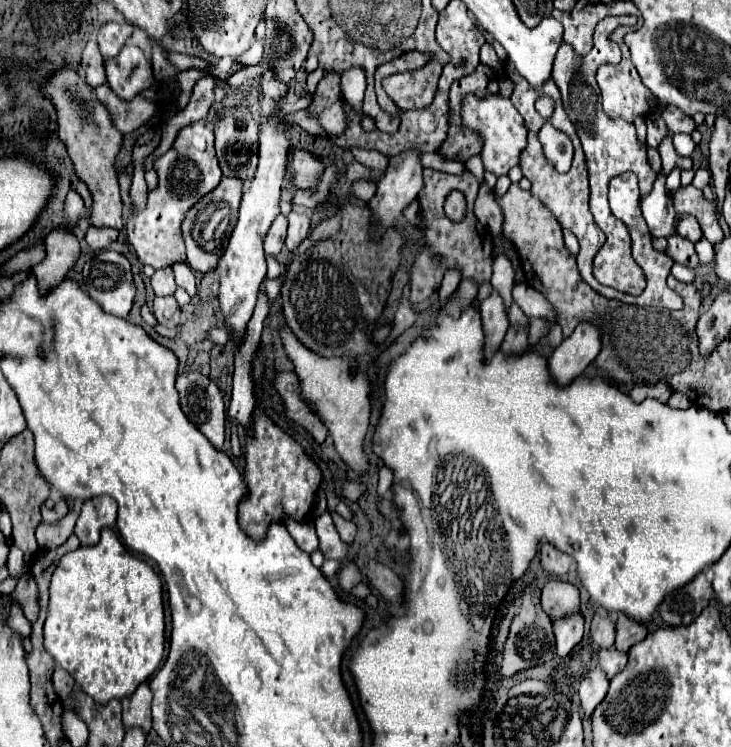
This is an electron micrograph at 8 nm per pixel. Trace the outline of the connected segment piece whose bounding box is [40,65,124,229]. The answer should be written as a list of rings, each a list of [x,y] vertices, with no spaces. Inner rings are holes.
[[[64,65],[60,71],[50,75],[40,91],[54,103],[58,115],[58,137],[68,149],[78,179],[92,195],[92,209],[88,219],[90,225],[122,229],[122,199],[118,191],[118,173],[114,167],[116,155],[122,147],[122,133],[116,129],[108,109],[96,99],[94,89],[84,81],[84,77],[70,65]]]

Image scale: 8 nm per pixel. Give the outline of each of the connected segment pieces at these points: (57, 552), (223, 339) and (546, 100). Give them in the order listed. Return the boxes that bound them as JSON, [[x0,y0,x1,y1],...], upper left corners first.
[[32,535,80,605],[207,327,230,346],[536,97,554,119]]

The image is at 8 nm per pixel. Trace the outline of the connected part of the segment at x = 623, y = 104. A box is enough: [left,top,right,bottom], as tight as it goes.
[596,43,652,123]

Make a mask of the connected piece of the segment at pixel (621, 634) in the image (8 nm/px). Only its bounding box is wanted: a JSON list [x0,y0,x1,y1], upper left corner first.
[614,613,648,651]

